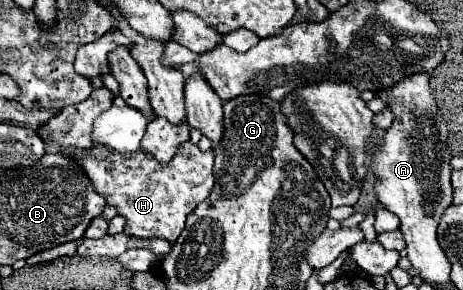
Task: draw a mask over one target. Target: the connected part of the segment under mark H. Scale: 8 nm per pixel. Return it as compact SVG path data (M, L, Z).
M184 142L178 154L168 164L158 164L144 152L116 154L104 146L92 146L92 150L66 150L84 168L92 186L102 194L110 206L118 208L118 214L126 218L124 232L136 238L160 236L170 244L176 242L186 226L186 218L198 202L206 200L214 186L214 152L202 152L196 144Z

